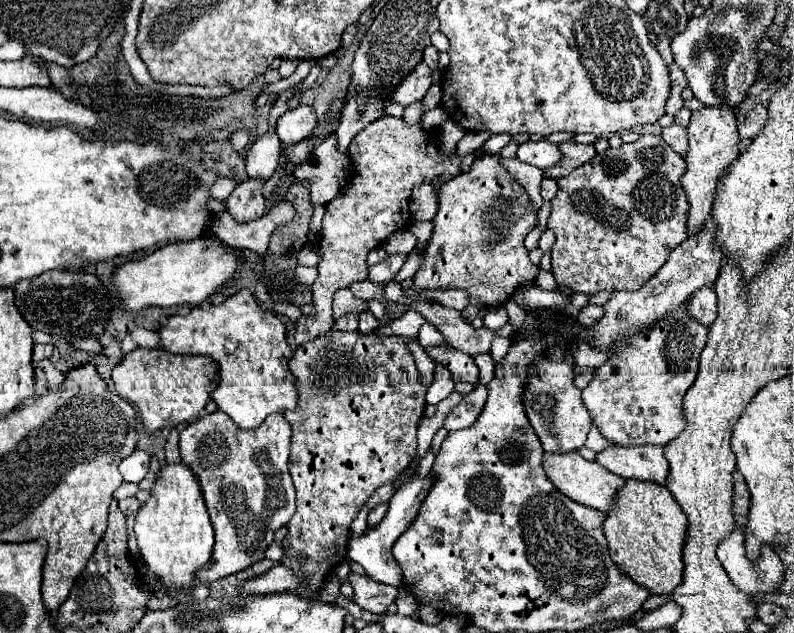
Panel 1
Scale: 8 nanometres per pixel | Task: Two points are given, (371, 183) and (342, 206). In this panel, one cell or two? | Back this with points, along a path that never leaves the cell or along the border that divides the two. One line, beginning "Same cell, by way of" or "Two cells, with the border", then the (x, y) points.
Same cell, by way of (358, 194)

